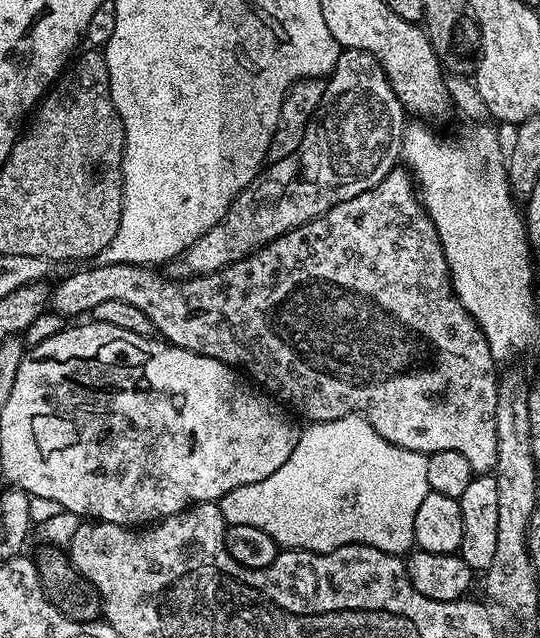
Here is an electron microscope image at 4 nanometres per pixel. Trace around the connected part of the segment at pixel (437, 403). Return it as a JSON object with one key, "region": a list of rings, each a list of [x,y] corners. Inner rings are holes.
{"region":[[[398,166],[383,178],[371,190],[359,194],[355,198],[347,198],[347,202],[339,202],[331,206],[316,220],[308,220],[303,226],[284,232],[281,236],[265,244],[262,248],[244,256],[242,260],[229,264],[218,272],[206,276],[192,278],[170,278],[160,276],[158,269],[144,264],[103,264],[81,266],[78,272],[65,276],[51,288],[51,308],[66,318],[81,318],[89,314],[93,307],[101,302],[115,299],[118,302],[131,303],[140,313],[147,314],[154,329],[168,343],[183,350],[191,350],[195,354],[203,354],[207,358],[215,358],[240,370],[254,385],[262,384],[270,397],[276,398],[282,405],[288,406],[294,413],[302,412],[306,421],[338,420],[344,416],[364,416],[369,425],[375,429],[388,444],[406,448],[412,452],[438,452],[439,450],[459,450],[467,462],[471,462],[474,473],[489,474],[497,467],[497,384],[499,372],[487,338],[481,333],[481,327],[473,321],[471,314],[457,301],[453,294],[453,286],[449,278],[449,267],[443,254],[443,246],[439,242],[439,234],[435,230],[433,220],[425,212],[419,189],[410,173]]]}

